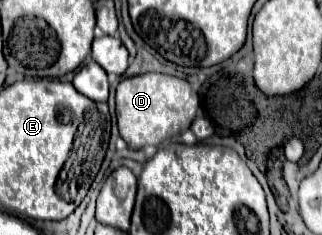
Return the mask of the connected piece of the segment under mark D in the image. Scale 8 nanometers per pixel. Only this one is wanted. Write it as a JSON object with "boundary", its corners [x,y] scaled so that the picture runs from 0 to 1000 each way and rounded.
{"boundary":[[[438,315],[388,332],[363,366],[363,536],[376,587],[413,638],[463,613],[500,613],[519,587],[556,579],[606,511],[618,409],[581,340],[519,315]]]}

